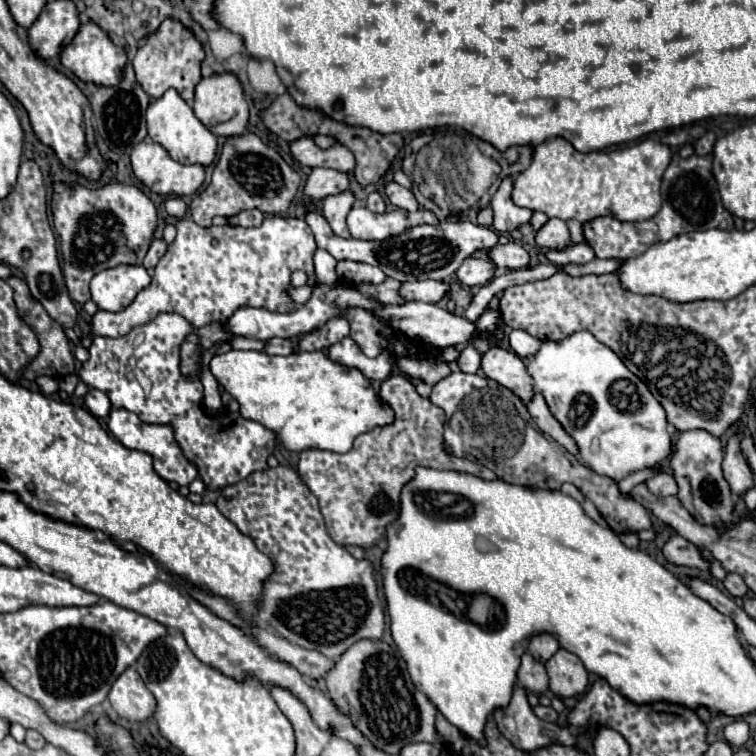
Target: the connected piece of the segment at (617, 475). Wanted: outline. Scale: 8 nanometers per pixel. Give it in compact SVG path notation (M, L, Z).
M578 331L562 341L544 341L538 353L530 358L527 371L534 380L534 389L544 395L552 415L578 443L580 457L598 475L620 481L634 471L654 467L670 455L672 443L666 431L668 423L662 405L654 399L654 395L650 395L648 387L642 385L642 381L622 363L622 359L610 347L600 343L590 331Z

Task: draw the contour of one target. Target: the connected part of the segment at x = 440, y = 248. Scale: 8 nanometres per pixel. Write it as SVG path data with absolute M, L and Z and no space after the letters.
M308 213L306 223L314 231L318 247L326 249L334 259L348 259L348 261L362 261L368 265L380 267L388 277L398 279L402 283L414 281L414 279L436 279L436 281L446 281L450 279L458 267L464 263L466 257L472 257L476 251L482 249L492 249L498 243L496 231L474 225L470 221L442 221L440 225L418 225L412 227L396 237L384 239L384 241L358 241L358 239L342 239L338 237L326 219L320 213Z

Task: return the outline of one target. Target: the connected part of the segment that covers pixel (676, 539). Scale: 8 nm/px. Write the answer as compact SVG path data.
M678 533L670 535L670 539L666 541L666 545L662 547L664 557L672 563L672 565L682 565L682 567L698 567L702 571L708 571L708 563L702 563L702 555L700 549L696 545L692 545L690 541L686 541L684 537L680 537Z

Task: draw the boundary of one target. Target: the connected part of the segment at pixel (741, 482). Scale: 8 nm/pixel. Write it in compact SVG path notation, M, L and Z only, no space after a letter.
M732 433L730 439L728 439L722 469L724 469L726 481L730 483L730 489L732 489L734 495L746 493L754 485L754 473L750 471L750 467L746 463L746 457L742 455L738 433Z

